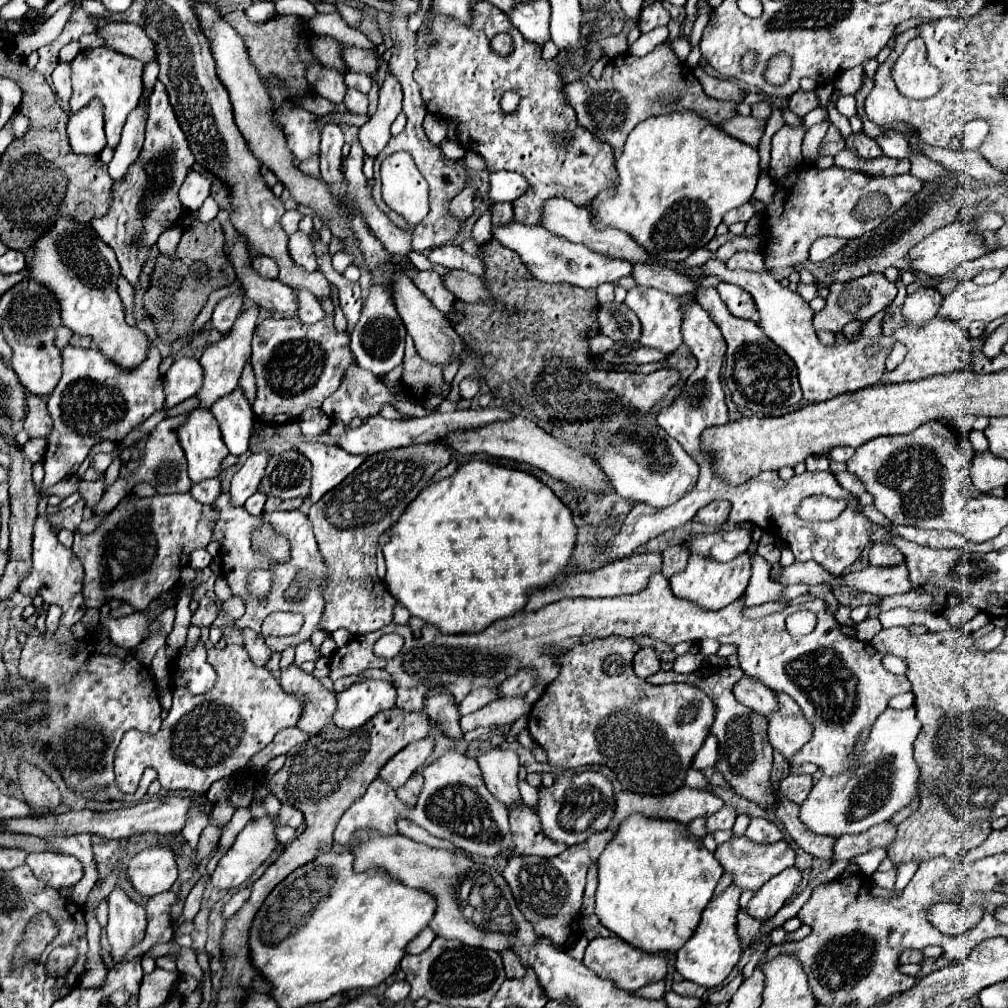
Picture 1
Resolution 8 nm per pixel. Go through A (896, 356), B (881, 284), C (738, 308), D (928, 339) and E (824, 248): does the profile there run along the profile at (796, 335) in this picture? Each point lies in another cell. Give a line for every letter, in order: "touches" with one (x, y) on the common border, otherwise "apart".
A: touches (887, 356)
B: touches (813, 324)
C: touches (749, 293)
D: touches (889, 335)
E: apart

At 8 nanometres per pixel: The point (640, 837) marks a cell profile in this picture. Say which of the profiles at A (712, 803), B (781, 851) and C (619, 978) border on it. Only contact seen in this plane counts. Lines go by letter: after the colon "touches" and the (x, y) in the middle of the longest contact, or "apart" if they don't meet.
A: touches (651, 817)
B: touches (718, 861)
C: touches (637, 947)

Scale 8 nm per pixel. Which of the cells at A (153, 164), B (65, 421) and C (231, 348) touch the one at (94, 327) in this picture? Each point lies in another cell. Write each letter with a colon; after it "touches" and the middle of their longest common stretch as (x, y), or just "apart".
A: touches (107, 245)
B: touches (119, 366)
C: apart

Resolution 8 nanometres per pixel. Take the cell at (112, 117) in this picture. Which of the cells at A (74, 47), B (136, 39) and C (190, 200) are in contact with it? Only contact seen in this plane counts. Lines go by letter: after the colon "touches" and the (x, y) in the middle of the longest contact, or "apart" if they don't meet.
A: touches (76, 55)
B: touches (125, 54)
C: apart

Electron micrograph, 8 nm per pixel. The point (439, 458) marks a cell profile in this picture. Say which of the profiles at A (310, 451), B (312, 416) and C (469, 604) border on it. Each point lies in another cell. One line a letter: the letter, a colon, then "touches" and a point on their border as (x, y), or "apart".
A: touches (341, 482)
B: apart
C: touches (406, 507)

